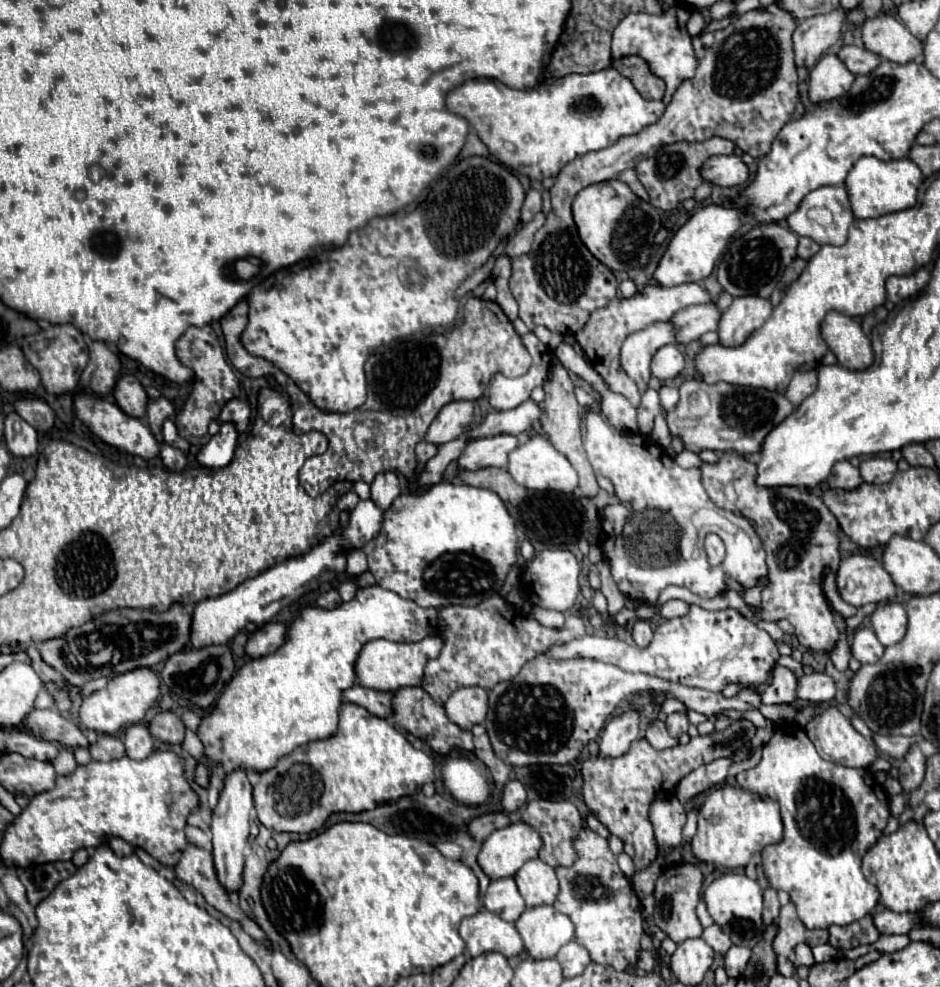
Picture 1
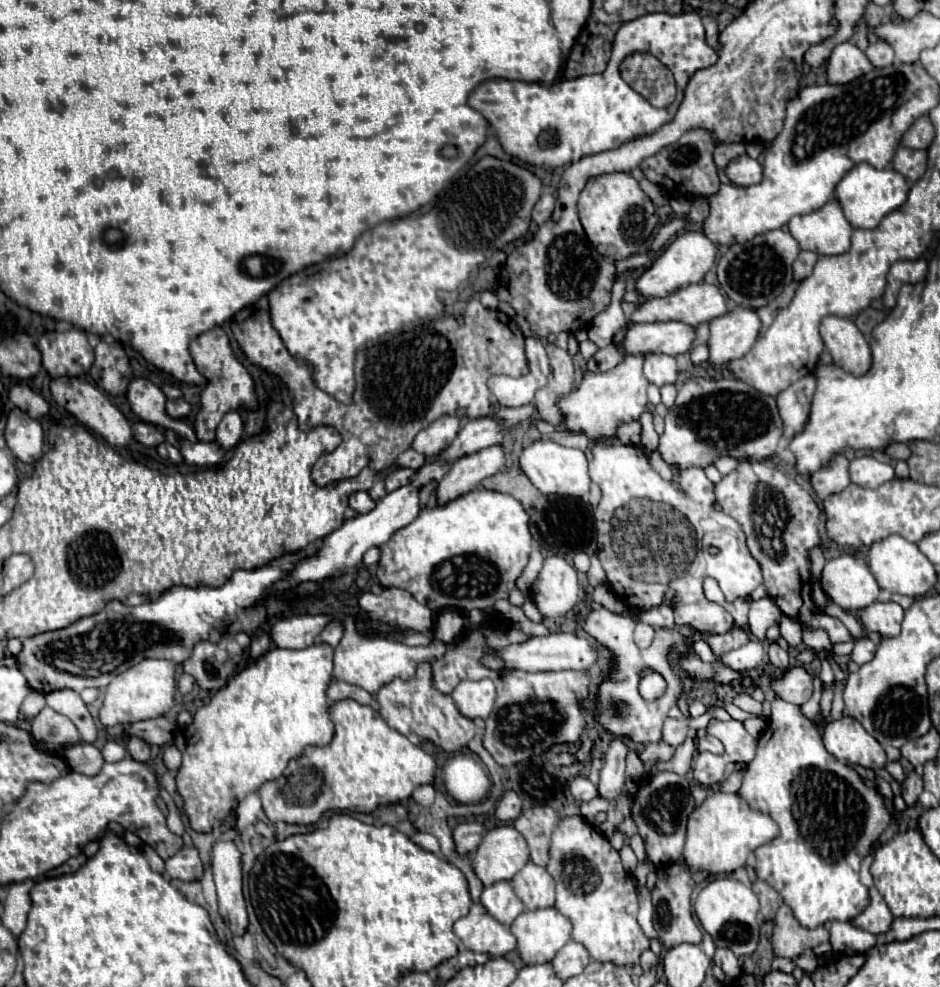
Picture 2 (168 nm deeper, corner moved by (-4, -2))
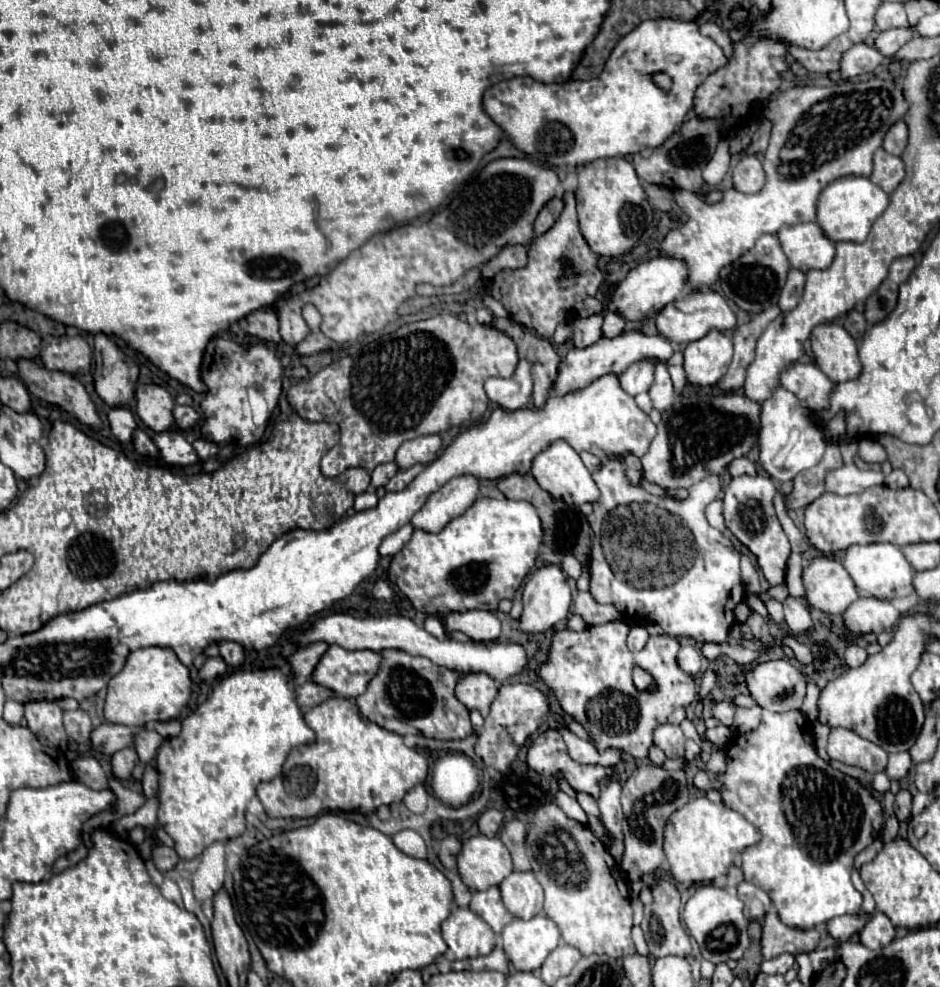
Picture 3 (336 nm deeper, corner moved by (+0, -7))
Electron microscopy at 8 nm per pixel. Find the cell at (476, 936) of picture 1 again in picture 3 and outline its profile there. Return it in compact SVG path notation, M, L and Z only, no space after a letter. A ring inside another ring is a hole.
M455 906L441 924L441 936L447 944L445 958L449 962L485 956L495 946L495 932L491 932L491 926L469 908L459 906Z

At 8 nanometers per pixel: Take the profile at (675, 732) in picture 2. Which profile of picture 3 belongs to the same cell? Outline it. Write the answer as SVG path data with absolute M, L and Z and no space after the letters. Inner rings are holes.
M673 724L655 728L655 744L667 754L667 758L679 758L685 752L685 736L681 728Z

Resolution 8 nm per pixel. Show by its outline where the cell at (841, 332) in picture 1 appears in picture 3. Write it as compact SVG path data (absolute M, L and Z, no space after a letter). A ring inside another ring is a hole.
M819 324L811 332L811 352L817 368L833 382L855 380L861 374L855 340L841 324Z

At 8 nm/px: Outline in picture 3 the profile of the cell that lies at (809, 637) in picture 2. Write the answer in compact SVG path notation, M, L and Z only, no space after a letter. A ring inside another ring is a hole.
M787 596L787 600L783 602L783 608L785 608L785 622L789 624L791 632L801 634L801 632L807 632L807 630L813 628L807 604L801 596L799 598Z

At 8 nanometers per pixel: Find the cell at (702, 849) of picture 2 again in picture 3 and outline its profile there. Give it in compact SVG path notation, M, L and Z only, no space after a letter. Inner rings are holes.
M705 796L689 800L679 812L671 814L663 832L663 852L669 862L669 870L679 884L709 882L721 874L727 874L735 854L757 844L759 830L747 822L739 812L725 804L713 804Z

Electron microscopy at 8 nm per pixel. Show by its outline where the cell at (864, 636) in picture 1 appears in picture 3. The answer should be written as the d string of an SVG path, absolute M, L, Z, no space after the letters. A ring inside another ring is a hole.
M851 644L851 646L847 646L843 660L845 660L845 664L849 668L857 668L857 666L861 666L867 660L867 652L865 652L865 648L861 648L857 644Z

